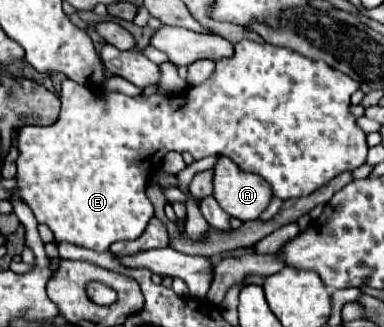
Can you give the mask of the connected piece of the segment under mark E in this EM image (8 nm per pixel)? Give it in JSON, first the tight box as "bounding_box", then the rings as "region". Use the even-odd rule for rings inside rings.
{"bounding_box":[16,40,368,252],"region":[[[250,40],[238,42],[234,46],[234,54],[230,58],[220,58],[216,62],[216,72],[208,82],[204,82],[200,86],[192,86],[186,92],[186,96],[172,96],[172,100],[162,98],[158,94],[152,94],[150,98],[140,98],[140,96],[130,98],[130,96],[124,96],[124,94],[118,94],[118,92],[112,92],[108,96],[100,96],[94,90],[90,90],[88,86],[80,86],[74,80],[64,80],[62,82],[62,92],[60,92],[62,110],[60,110],[60,116],[58,116],[56,124],[52,124],[52,126],[24,126],[22,130],[18,130],[20,156],[18,156],[18,162],[16,162],[16,166],[18,166],[16,190],[20,192],[22,200],[32,208],[36,220],[46,224],[54,232],[56,242],[72,242],[76,246],[90,248],[90,250],[96,250],[96,252],[106,252],[112,242],[116,242],[116,240],[134,240],[144,232],[148,220],[154,216],[154,206],[146,196],[148,174],[154,174],[158,170],[158,166],[160,166],[166,152],[178,150],[174,146],[184,146],[184,152],[188,150],[194,156],[194,160],[200,160],[200,158],[206,158],[206,156],[212,156],[212,154],[228,156],[244,172],[254,172],[254,174],[260,174],[264,180],[268,180],[272,184],[274,196],[278,196],[282,200],[308,196],[314,190],[326,186],[338,174],[350,172],[352,168],[362,166],[364,160],[366,160],[366,150],[368,150],[366,134],[356,126],[356,118],[348,112],[350,96],[358,88],[360,88],[358,82],[354,82],[350,76],[342,74],[340,70],[330,68],[326,62],[310,60],[310,58],[298,54],[298,52],[278,48],[278,46],[272,46],[272,44],[256,44],[256,42],[250,42]]]}

